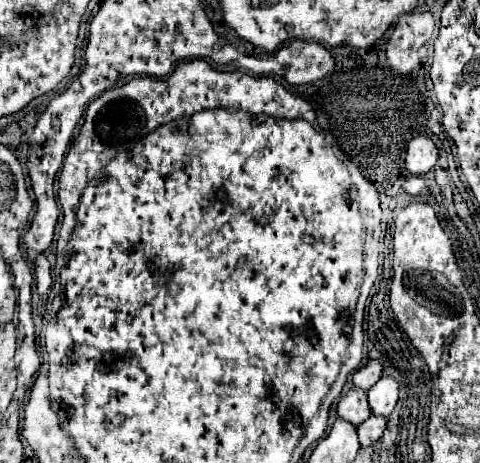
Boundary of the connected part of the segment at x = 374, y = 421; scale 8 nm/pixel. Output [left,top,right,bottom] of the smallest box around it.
[359,415,387,447]

